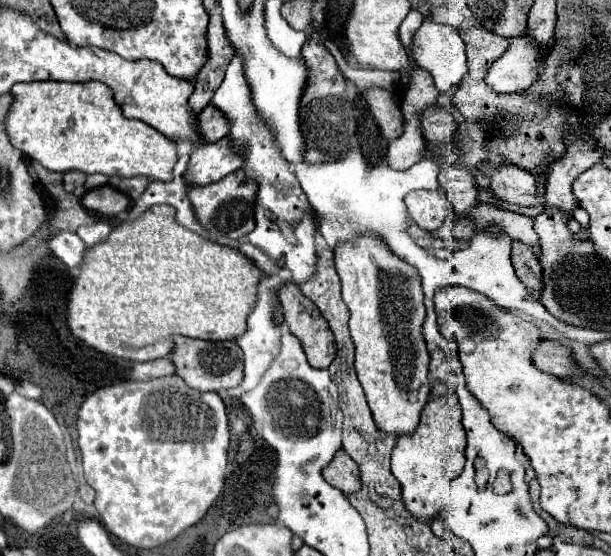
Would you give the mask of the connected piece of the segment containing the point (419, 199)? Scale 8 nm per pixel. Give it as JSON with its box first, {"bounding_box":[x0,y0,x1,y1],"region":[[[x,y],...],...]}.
{"bounding_box":[406,190,452,230],"region":[[[416,190],[406,198],[408,212],[412,220],[424,230],[438,230],[448,214],[452,212],[452,202],[448,202],[448,194],[444,190]]]}

